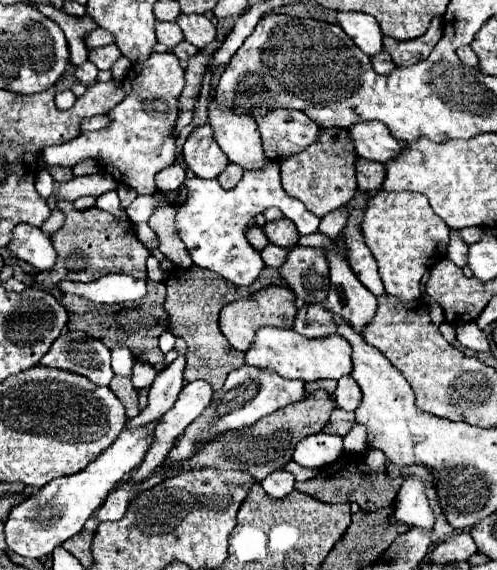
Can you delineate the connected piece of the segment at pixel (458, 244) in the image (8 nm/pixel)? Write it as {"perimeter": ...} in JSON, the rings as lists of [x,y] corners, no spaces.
{"perimeter":[[[451,230],[451,238],[449,238],[449,246],[447,246],[447,258],[457,264],[459,268],[463,268],[467,264],[467,250],[469,244],[463,242],[459,230]]]}

